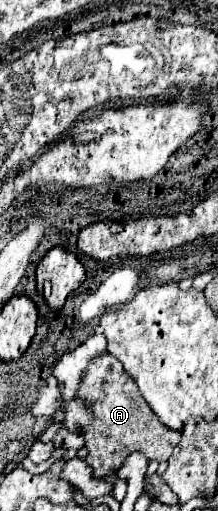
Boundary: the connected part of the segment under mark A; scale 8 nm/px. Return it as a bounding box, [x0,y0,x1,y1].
[77,353,181,477]

